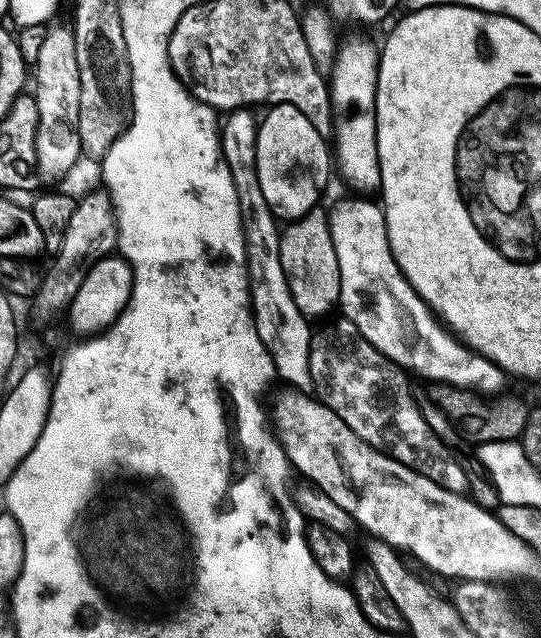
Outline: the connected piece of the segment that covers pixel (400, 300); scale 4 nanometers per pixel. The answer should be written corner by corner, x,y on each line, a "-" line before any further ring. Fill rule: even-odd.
354,197
358,199
342,199
334,208
330,207
329,222
332,244
335,245
336,258
340,267
340,295
338,307
341,314
370,342
380,349
384,357
397,363
403,371
423,375
426,381
435,383
451,383
457,387
467,387
487,397
498,397
508,382
506,372
496,366
488,357
476,353
466,346
457,335
444,326
441,319
430,310
429,305
412,289
412,285
404,277
400,265
396,265
396,257
392,257
392,249
388,245
388,229
386,213
377,202
370,197

